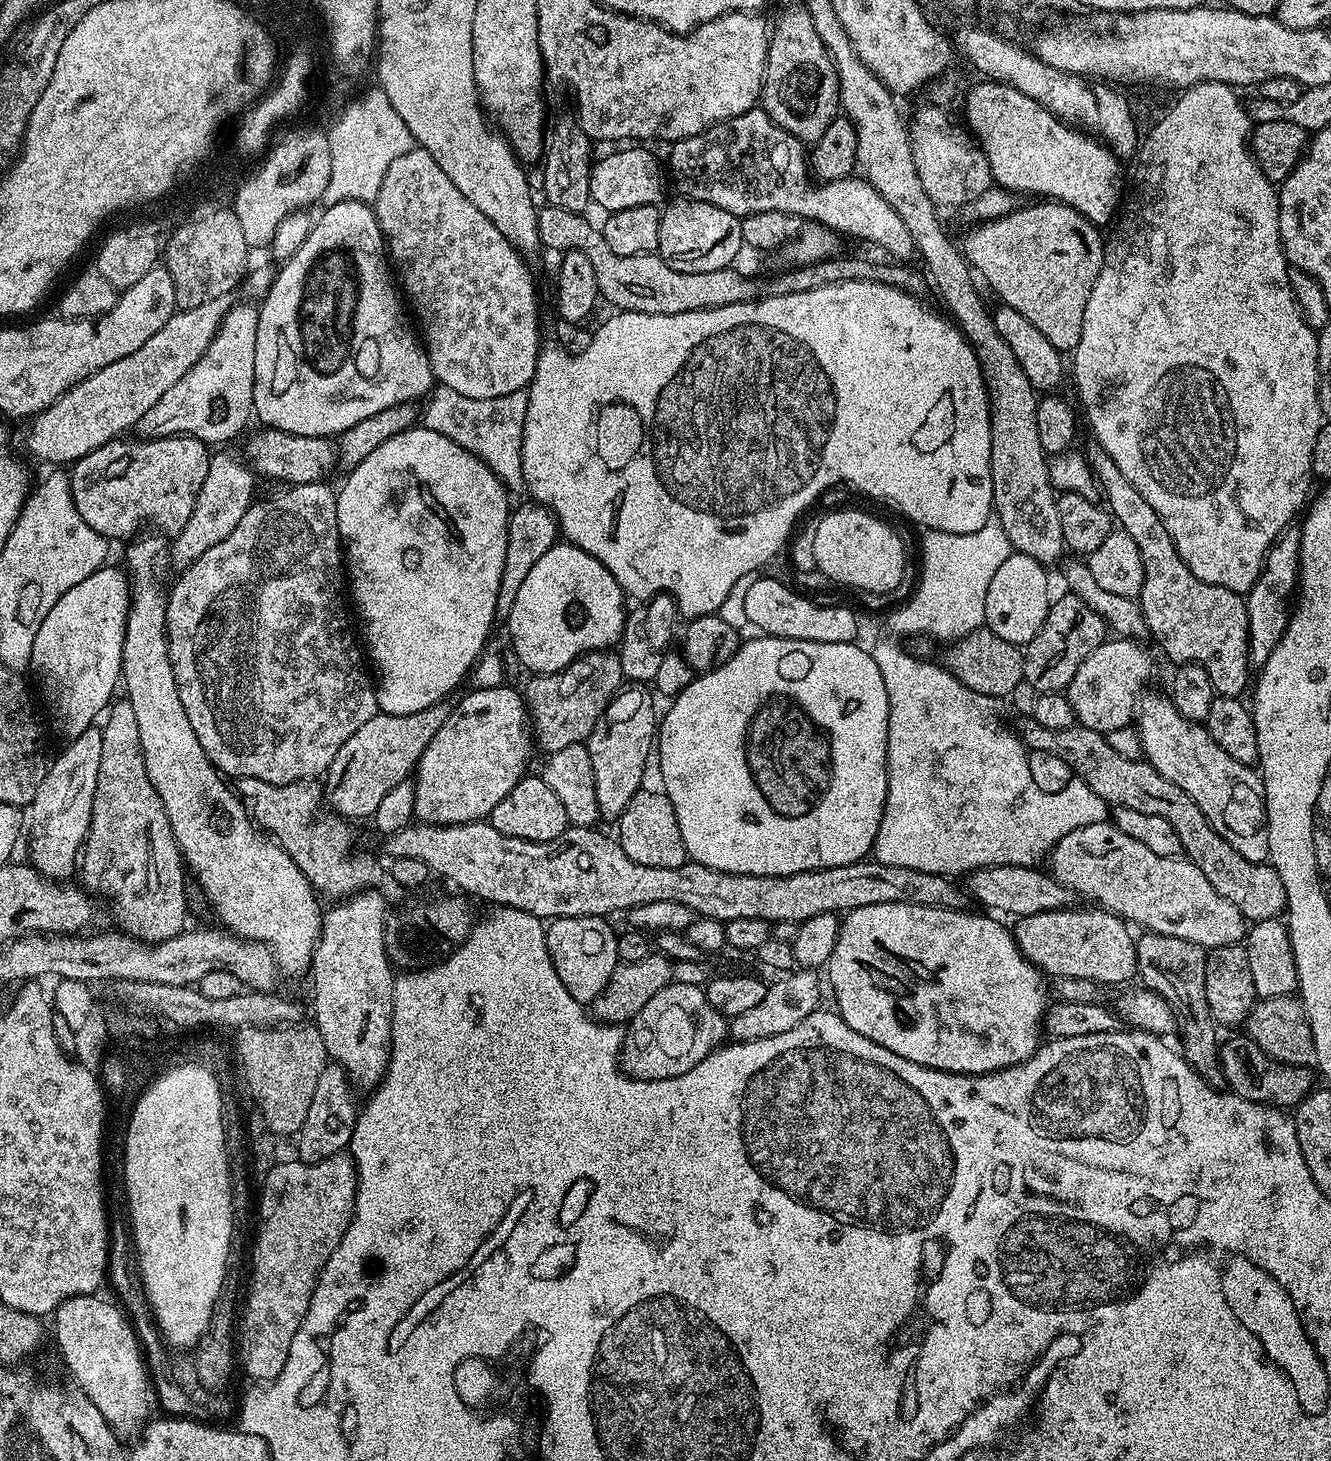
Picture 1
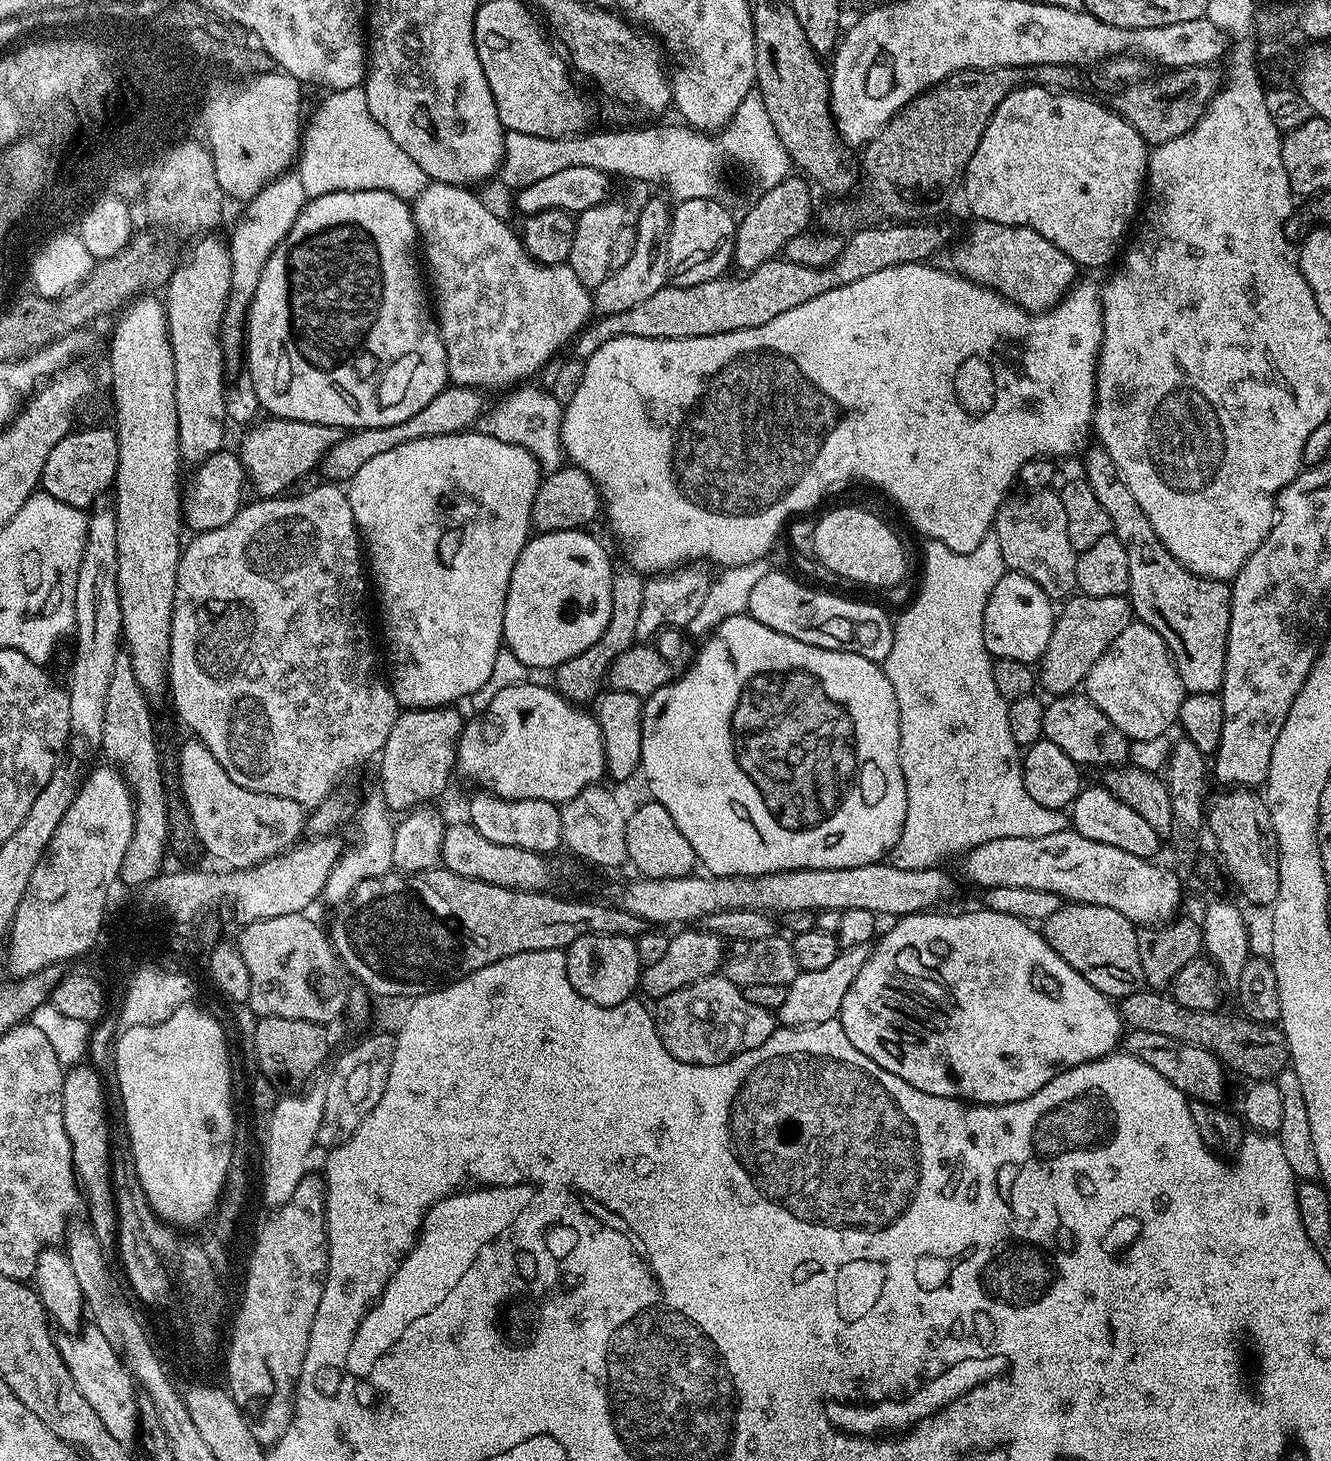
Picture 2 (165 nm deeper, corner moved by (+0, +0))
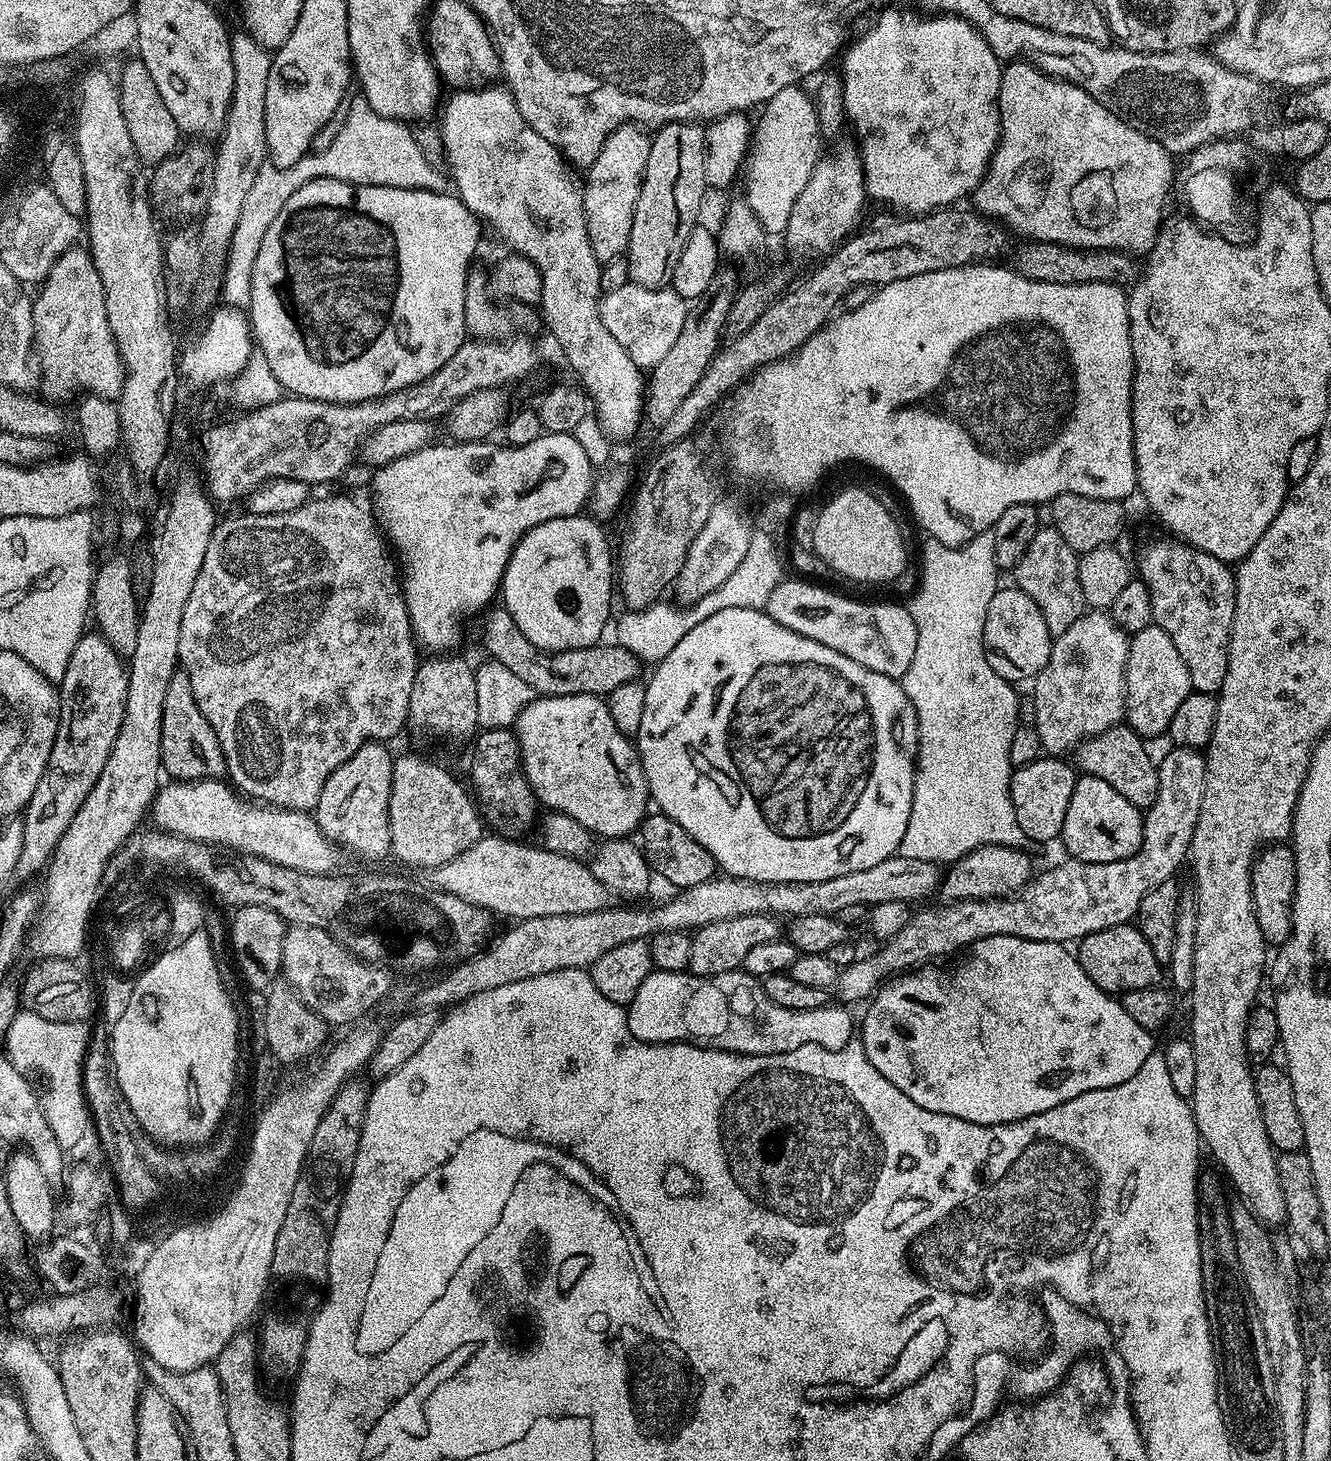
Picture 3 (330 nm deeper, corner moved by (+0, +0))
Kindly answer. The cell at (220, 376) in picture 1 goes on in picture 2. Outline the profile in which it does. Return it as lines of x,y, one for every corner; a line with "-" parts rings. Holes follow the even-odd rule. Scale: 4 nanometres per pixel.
289,170
277,180
271,180
258,195
243,205
244,213
236,220
232,228
232,237
226,243
230,254
230,294
224,307
224,321
220,327
220,345
229,357
241,355
246,344
246,324
248,308
258,290
258,278
270,262
270,254
290,234
298,214
304,208
306,197
302,190
302,178
299,171

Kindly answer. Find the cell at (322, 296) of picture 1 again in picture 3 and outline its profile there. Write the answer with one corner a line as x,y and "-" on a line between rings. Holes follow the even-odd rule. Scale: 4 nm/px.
311,180
306,182
306,186
294,190
294,194
286,198
282,210
278,210
274,222
270,222
266,238
262,238
262,246
254,262
250,305
250,327
255,347
259,355
266,358
271,373
274,378
278,378
285,393
331,404
357,404
378,400
382,396
414,386
430,378
434,370
446,366
446,362
454,358
466,339
464,298
470,275
468,263
480,244
480,228
482,229
482,221
460,201
459,196
447,191
427,192
413,188
347,184
341,180

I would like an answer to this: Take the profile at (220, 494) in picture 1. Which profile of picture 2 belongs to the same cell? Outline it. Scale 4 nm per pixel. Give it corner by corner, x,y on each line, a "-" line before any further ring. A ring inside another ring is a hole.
264,418
249,427
244,441
238,447
240,464
244,468
247,483
260,498
276,498
287,493
295,480
300,480
312,467
323,461
324,455
342,438
339,428
322,426
314,422

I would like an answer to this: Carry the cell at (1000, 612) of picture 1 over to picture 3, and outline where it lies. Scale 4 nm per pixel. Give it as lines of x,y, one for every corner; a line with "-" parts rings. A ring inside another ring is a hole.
1015,586
997,587
994,598
990,598
990,610
986,610
984,647
990,666
994,666
1002,679
1009,682
1031,681
1042,670
1042,666
1046,666
1053,639
1050,630
1046,630
1042,610
1034,606
1034,598
1030,598
1030,594

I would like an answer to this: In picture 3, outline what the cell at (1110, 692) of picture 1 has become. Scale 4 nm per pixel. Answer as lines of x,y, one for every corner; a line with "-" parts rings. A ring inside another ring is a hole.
1154,622
1129,639
1124,671
1124,720
1132,731
1141,738
1165,735
1170,718
1174,718
1178,706
1182,706
1182,698
1193,690
1190,670
1186,670
1186,662
1182,662
1182,654
1178,654
1174,642
1170,642
1170,634
1166,634
1166,630

